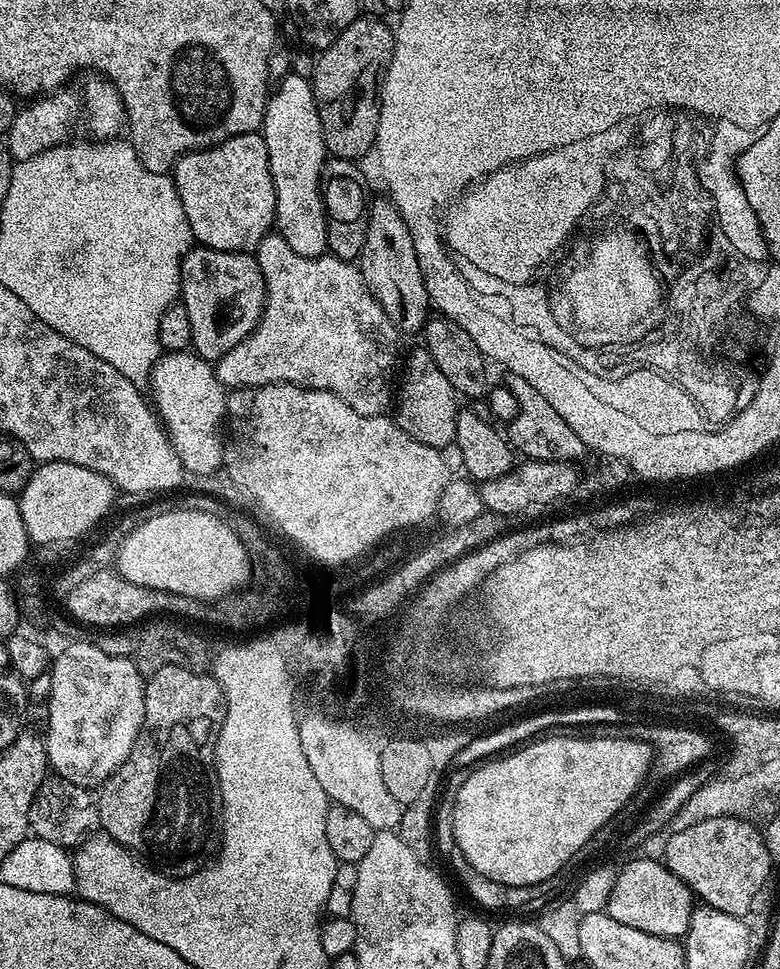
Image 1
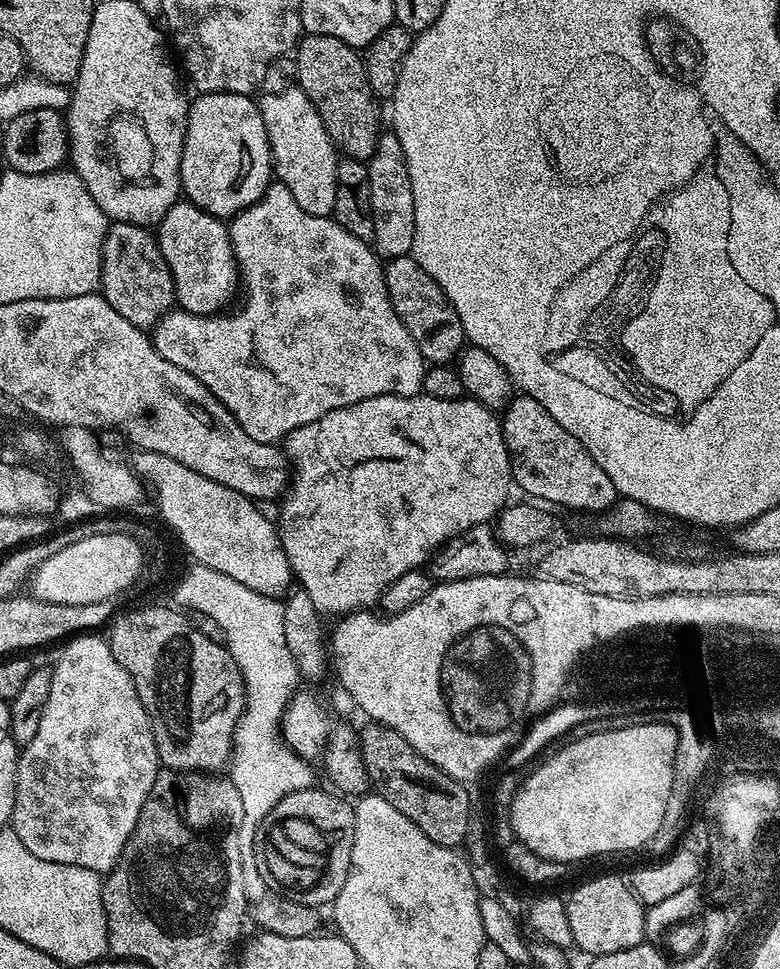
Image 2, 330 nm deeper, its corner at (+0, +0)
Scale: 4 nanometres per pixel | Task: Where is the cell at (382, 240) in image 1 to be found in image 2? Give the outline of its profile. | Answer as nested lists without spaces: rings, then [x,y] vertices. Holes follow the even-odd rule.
[[[381,135],[378,146],[374,150],[374,154],[366,163],[368,166],[368,181],[370,182],[370,210],[374,214],[374,238],[371,241],[374,245],[374,251],[377,256],[383,258],[385,261],[393,260],[399,256],[409,255],[412,251],[412,243],[414,242],[414,194],[410,190],[410,174],[406,170],[406,154],[402,154],[402,144],[398,142],[396,135]]]

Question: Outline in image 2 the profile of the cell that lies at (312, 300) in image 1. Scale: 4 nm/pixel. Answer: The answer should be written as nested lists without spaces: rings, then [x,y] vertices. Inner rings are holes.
[[[279,182],[269,184],[264,192],[264,197],[257,204],[252,204],[246,210],[242,210],[237,216],[231,217],[230,231],[232,234],[232,249],[236,255],[236,267],[240,270],[243,291],[248,291],[248,297],[244,300],[244,308],[237,310],[233,316],[229,314],[217,314],[214,316],[199,316],[183,310],[173,310],[156,324],[150,339],[158,354],[166,358],[166,362],[174,362],[174,366],[182,366],[186,374],[194,374],[210,394],[217,396],[234,414],[234,418],[250,434],[252,440],[263,444],[276,444],[283,441],[288,433],[298,426],[306,426],[315,420],[321,420],[330,410],[338,410],[350,406],[359,400],[374,398],[375,396],[418,396],[424,387],[424,374],[426,361],[418,350],[414,338],[410,338],[410,330],[398,318],[394,306],[390,302],[390,294],[386,290],[386,278],[384,277],[384,264],[381,257],[377,256],[370,247],[369,241],[354,238],[337,224],[335,219],[327,216],[311,216],[294,202],[294,194],[286,190],[286,186]]]

